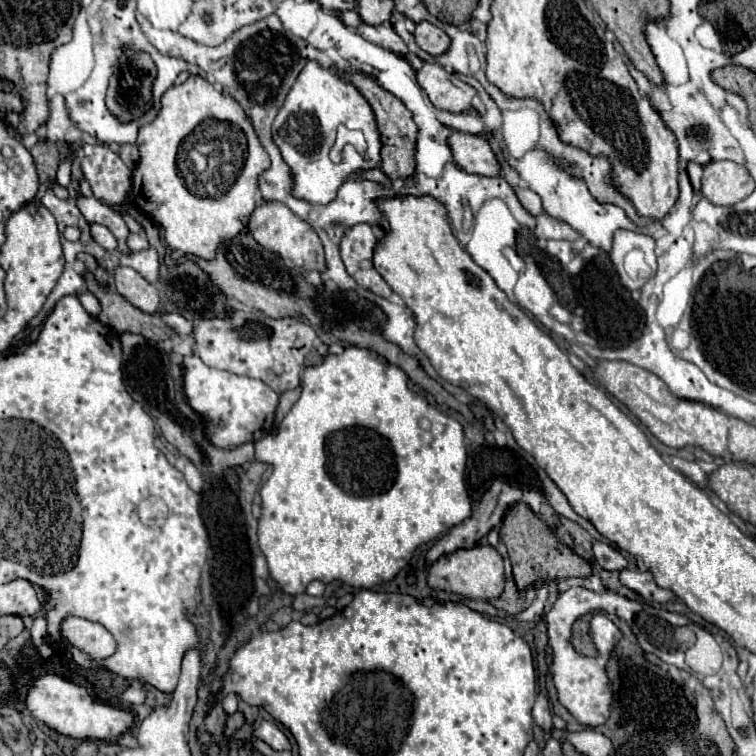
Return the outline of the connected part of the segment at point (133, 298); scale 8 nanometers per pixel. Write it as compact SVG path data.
M118 266L112 270L112 276L114 276L116 292L120 296L124 296L128 302L142 308L144 312L156 312L158 310L158 306L160 306L158 290L152 284L148 284L136 270Z

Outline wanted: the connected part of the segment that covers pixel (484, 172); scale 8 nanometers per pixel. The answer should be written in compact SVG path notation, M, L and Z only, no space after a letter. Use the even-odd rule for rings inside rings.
M452 130L452 134L448 136L448 148L452 152L454 162L462 170L478 176L498 176L500 164L488 140Z

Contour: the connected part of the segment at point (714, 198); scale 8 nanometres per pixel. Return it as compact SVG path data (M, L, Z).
M708 162L702 176L702 196L716 206L732 206L754 190L748 170L736 162Z

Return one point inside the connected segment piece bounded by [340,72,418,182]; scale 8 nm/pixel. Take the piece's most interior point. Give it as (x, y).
(398, 131)

